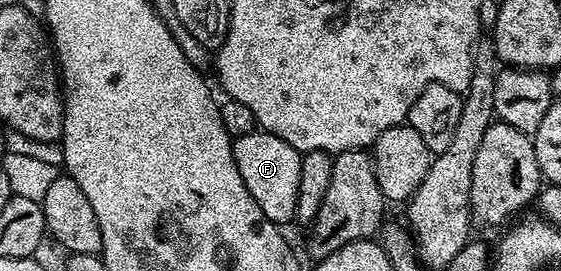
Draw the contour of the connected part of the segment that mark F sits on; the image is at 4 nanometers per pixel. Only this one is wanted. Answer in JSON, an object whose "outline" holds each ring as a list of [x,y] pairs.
{"outline":[[[255,130],[237,137],[233,141],[236,170],[240,170],[240,178],[244,178],[244,186],[248,186],[248,194],[256,198],[256,206],[264,210],[270,221],[279,226],[286,226],[289,220],[295,219],[296,194],[300,190],[300,162],[303,153],[298,152],[284,138],[276,138],[276,134]]]}

